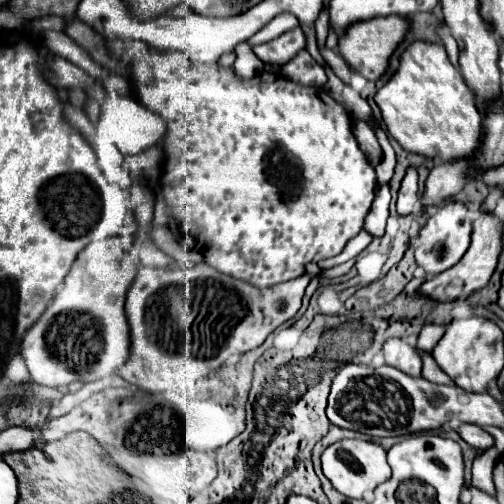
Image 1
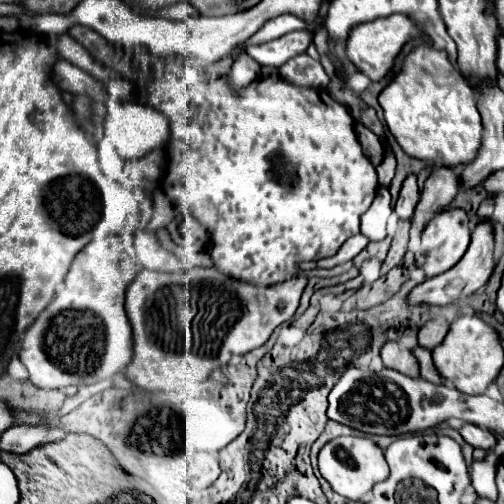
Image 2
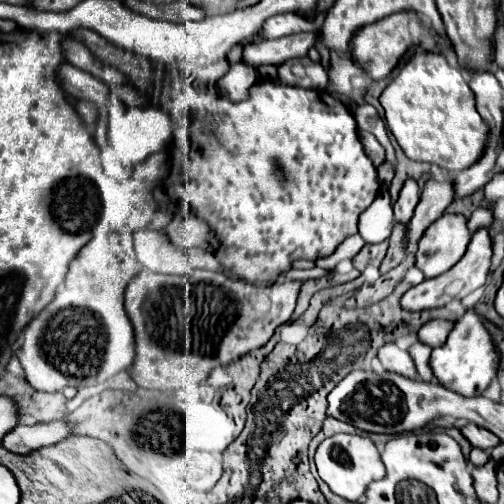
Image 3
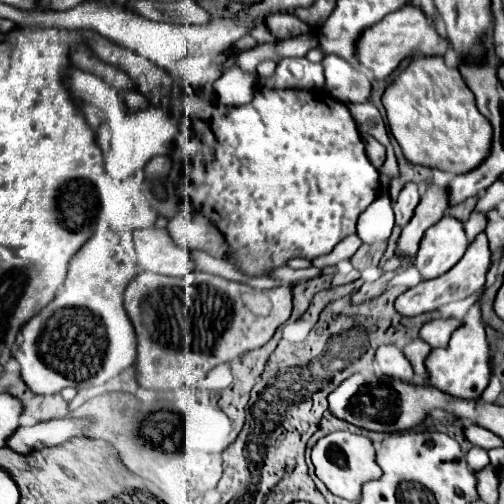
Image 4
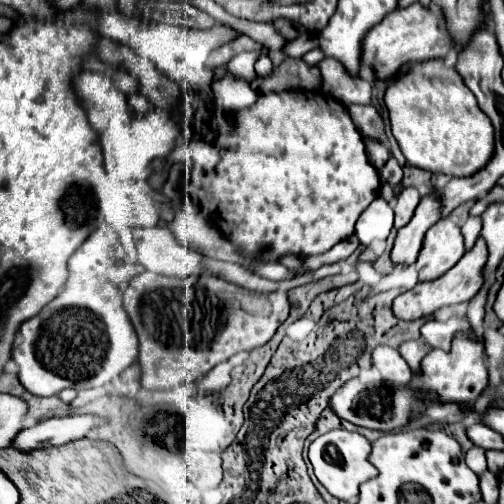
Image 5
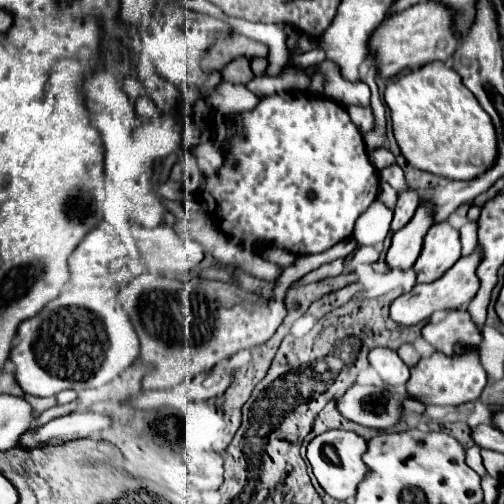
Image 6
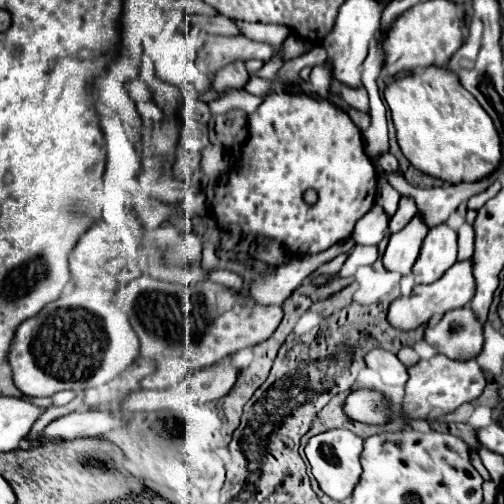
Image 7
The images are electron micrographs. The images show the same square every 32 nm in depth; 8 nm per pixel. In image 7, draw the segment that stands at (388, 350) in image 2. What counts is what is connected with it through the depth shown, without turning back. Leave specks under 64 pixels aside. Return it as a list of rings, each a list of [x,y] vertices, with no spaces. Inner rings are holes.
[[[374,348],[366,354],[366,364],[376,370],[382,378],[384,384],[390,386],[404,386],[408,380],[408,370],[406,366],[398,360],[396,354],[382,350],[382,348]]]

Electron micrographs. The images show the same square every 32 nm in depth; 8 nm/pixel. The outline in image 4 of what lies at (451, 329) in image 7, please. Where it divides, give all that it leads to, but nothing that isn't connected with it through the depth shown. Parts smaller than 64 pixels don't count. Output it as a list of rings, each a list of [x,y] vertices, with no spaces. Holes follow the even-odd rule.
[[[450,318],[450,320],[432,320],[432,322],[426,322],[422,328],[420,328],[420,338],[424,342],[428,342],[432,348],[440,348],[440,346],[446,346],[450,334],[460,326],[460,320],[456,318]]]

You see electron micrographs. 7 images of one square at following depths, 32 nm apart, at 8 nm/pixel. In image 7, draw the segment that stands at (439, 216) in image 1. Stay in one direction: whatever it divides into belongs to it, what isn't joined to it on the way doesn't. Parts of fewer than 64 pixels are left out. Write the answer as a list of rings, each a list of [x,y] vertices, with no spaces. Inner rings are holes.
[[[438,224],[428,230],[420,256],[412,268],[416,284],[432,284],[458,258],[458,234],[448,224]]]

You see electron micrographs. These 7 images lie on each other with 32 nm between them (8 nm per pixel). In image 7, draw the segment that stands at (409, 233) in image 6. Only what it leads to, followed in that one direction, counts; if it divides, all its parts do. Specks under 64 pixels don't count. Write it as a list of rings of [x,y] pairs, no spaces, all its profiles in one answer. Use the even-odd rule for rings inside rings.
[[[420,212],[402,228],[400,232],[390,236],[390,244],[384,254],[384,268],[396,270],[400,274],[408,274],[420,254],[422,240],[428,232],[428,224],[422,220]]]

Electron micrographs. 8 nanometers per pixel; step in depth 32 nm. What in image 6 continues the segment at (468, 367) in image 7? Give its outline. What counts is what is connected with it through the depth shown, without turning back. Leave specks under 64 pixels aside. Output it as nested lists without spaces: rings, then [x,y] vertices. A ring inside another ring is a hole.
[[[456,344],[454,354],[448,356],[444,352],[434,352],[428,358],[422,358],[416,368],[410,370],[412,376],[408,380],[408,398],[422,402],[424,406],[460,406],[464,402],[476,400],[486,386],[486,370],[480,362],[480,348],[472,348],[466,344]]]

